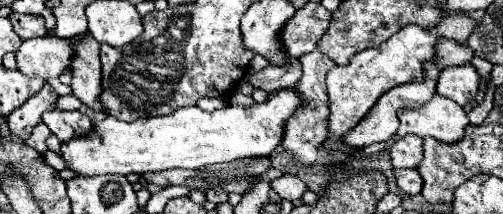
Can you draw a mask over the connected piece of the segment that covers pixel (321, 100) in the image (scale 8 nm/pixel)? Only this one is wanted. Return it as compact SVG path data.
M310 52L298 58L302 64L302 78L296 86L296 90L302 94L304 104L302 108L296 108L296 112L292 114L292 118L288 120L288 126L284 128L284 140L282 146L286 150L294 150L294 166L308 166L316 160L316 152L318 146L322 144L322 140L326 140L328 136L328 90L326 90L326 74L328 70L334 66L334 62L322 54L322 52Z

